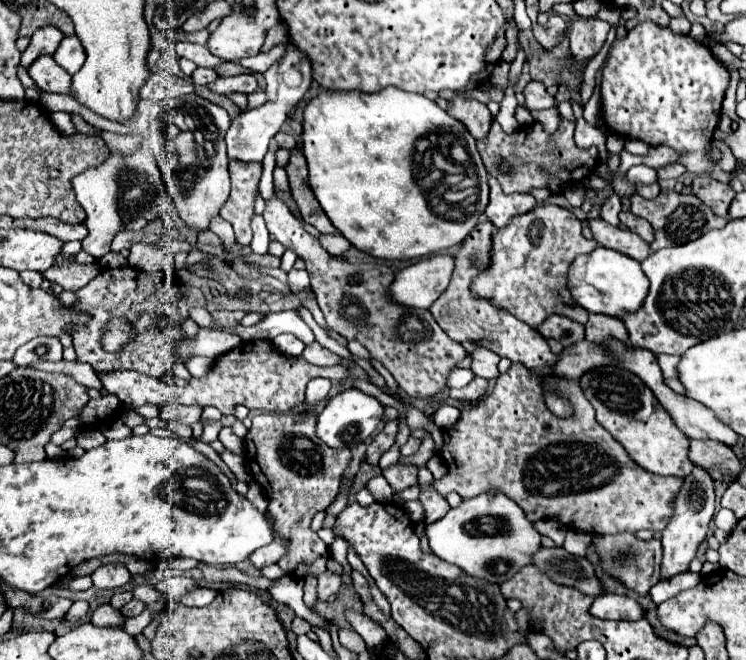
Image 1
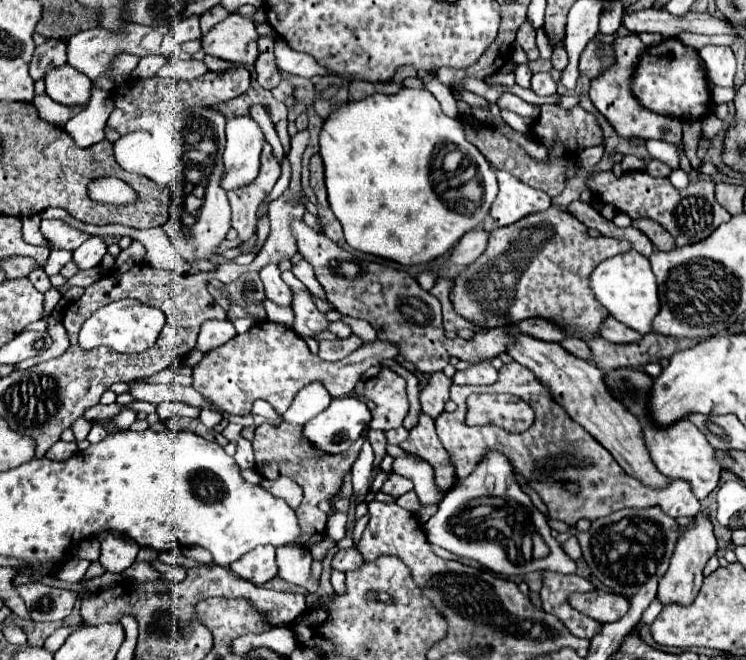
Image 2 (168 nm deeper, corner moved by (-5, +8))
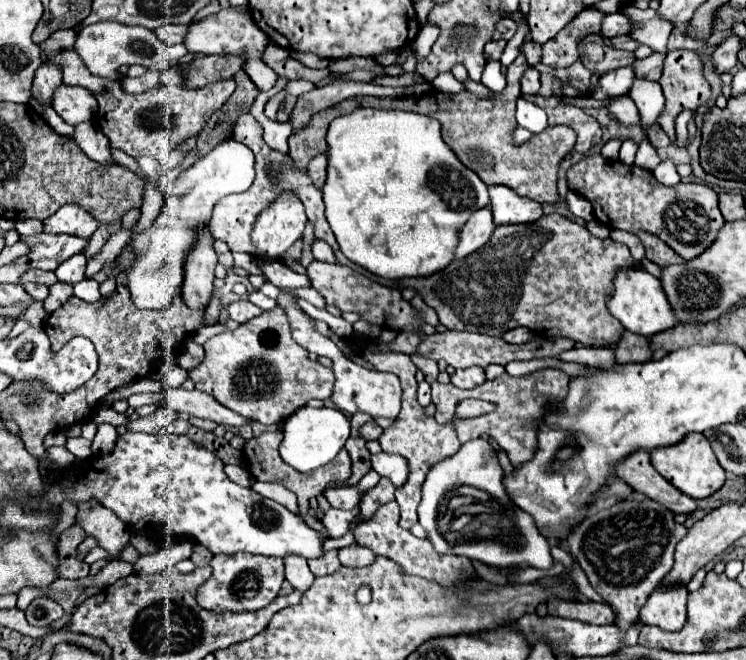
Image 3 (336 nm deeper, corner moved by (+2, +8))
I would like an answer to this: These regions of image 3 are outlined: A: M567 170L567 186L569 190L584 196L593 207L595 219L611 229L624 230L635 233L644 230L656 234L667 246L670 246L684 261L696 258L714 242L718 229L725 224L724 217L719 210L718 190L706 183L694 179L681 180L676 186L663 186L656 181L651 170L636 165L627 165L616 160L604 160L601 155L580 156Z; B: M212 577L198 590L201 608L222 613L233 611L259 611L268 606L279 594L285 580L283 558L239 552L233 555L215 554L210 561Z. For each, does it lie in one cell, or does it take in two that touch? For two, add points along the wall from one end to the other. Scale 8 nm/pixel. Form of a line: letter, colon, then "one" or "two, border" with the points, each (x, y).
A: one
B: one

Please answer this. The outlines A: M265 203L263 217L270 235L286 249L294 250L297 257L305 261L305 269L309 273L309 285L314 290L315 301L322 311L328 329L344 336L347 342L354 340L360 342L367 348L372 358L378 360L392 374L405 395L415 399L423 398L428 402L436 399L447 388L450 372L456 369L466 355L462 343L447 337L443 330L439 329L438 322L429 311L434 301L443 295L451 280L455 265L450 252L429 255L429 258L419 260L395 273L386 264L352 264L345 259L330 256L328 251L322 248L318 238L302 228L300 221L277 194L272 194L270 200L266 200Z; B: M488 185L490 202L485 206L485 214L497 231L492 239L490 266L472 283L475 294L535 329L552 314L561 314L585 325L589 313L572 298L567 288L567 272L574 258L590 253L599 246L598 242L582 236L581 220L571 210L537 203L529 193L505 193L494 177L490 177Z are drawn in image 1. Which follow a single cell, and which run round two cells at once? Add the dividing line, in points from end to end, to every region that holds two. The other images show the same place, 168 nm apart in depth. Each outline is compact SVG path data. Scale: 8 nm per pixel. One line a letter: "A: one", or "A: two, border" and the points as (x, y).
A: two, border (395, 273), (388, 286), (387, 295), (393, 301), (406, 307), (428, 310)
B: two, border (537, 203), (533, 208), (513, 216), (504, 226), (497, 229)

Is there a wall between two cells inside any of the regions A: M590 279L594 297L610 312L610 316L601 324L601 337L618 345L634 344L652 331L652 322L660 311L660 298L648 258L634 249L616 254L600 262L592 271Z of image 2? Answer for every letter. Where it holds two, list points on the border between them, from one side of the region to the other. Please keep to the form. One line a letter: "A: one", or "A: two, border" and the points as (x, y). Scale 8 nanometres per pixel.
A: two, border (610, 316), (612, 315), (618, 321), (625, 323), (642, 335)

